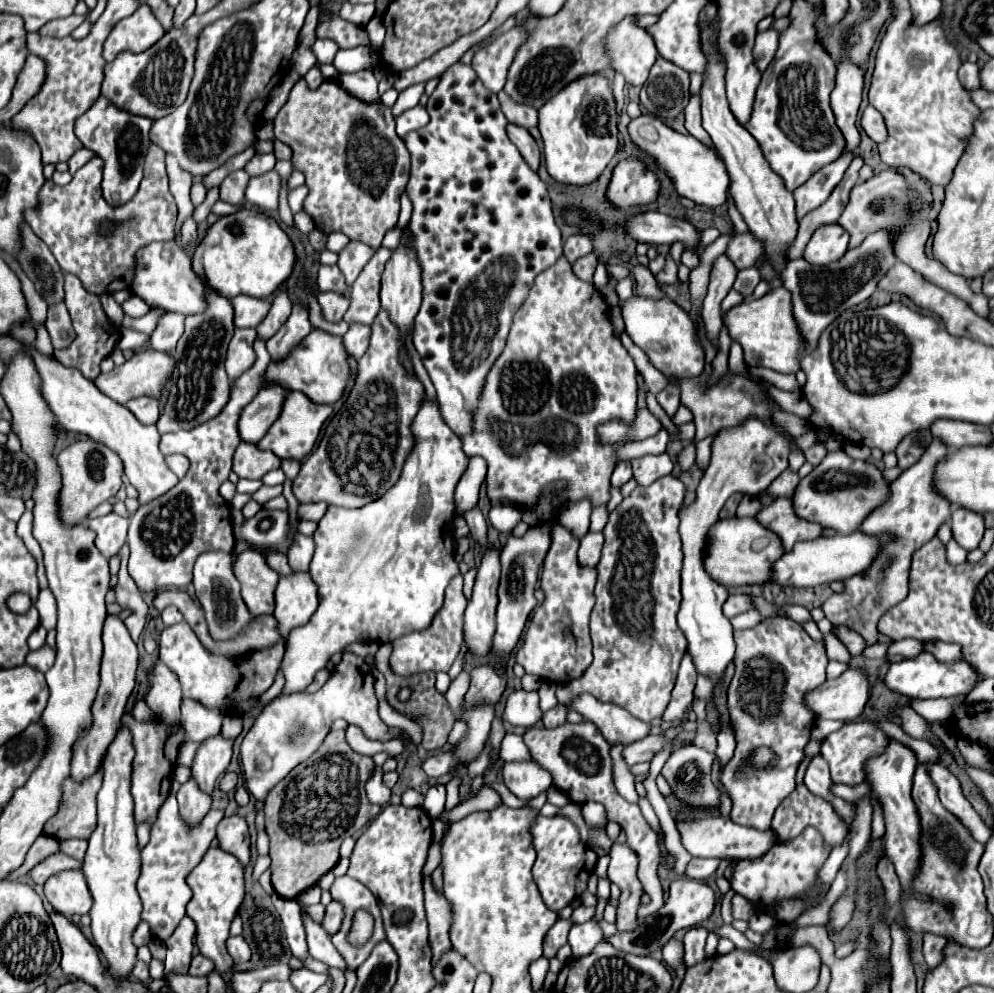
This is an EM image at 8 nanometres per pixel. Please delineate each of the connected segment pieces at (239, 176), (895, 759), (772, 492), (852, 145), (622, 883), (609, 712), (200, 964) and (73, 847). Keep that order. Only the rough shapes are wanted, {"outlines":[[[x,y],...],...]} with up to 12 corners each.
{"outlines":[[[228,174],[220,184],[220,200],[242,206],[250,176]],[[890,738],[868,760],[864,780],[884,812],[886,858],[902,886],[920,856],[920,820],[912,802],[918,766]],[[788,468],[768,486],[772,498],[792,498],[800,482],[798,472]],[[844,58],[838,64],[830,106],[846,148],[860,144],[856,114],[862,70]],[[626,844],[610,850],[608,878],[618,898],[618,932],[638,926],[638,858]],[[578,696],[570,708],[592,720],[610,746],[646,738],[650,724],[616,704]],[[202,954],[192,958],[190,974],[206,976],[214,962]],[[62,840],[64,854],[82,860],[86,840]]]}

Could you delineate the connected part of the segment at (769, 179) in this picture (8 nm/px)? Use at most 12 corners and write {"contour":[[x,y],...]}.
{"contour":[[702,42],[702,126],[730,196],[782,274],[798,232],[794,196],[726,102],[724,62]]}

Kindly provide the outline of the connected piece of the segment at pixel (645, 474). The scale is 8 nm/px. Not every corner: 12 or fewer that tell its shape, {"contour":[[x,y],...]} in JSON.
{"contour":[[666,456],[632,460],[640,486],[668,476],[674,468]]}

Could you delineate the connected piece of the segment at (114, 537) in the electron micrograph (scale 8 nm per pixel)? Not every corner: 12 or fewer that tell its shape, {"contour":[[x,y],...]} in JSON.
{"contour":[[116,512],[94,518],[96,548],[106,558],[126,544],[128,520]]}

